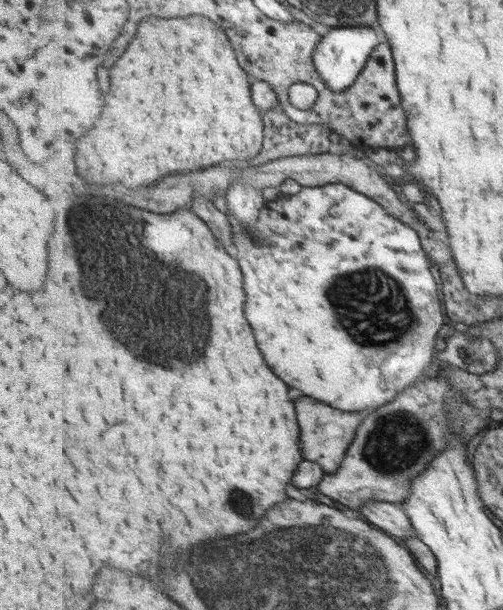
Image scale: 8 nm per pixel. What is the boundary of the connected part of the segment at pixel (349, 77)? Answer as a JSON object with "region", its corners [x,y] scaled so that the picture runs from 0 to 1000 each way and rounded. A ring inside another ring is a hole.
{"region":[[[734,43],[656,46],[654,52],[636,64],[636,74],[624,90],[630,115],[658,148],[690,149],[716,128],[718,116],[724,115],[738,89],[748,84],[753,72],[750,49]]]}

